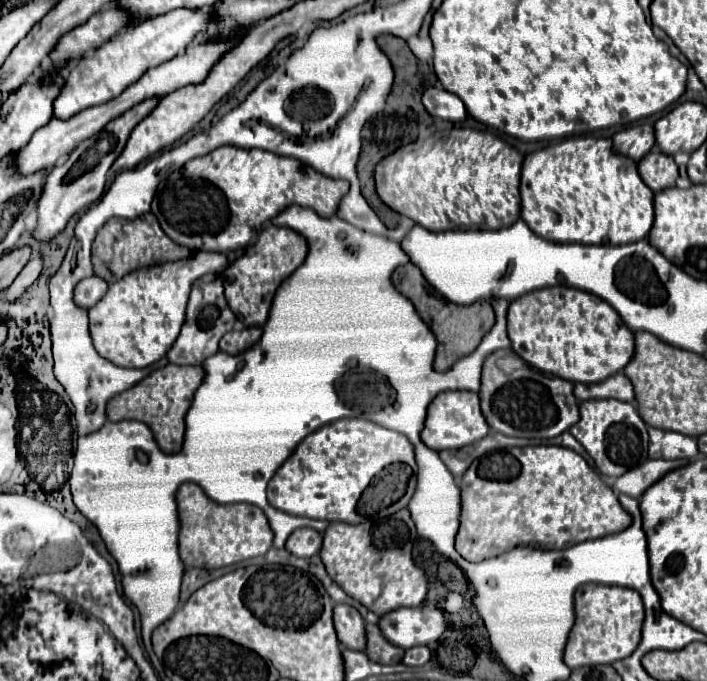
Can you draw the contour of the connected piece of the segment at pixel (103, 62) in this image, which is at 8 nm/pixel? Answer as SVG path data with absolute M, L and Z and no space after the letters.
M175 9L163 15L147 17L133 27L127 27L121 31L115 39L107 41L103 47L93 51L91 55L85 55L77 63L69 67L69 75L65 73L65 83L53 101L53 117L57 119L69 119L77 115L79 111L95 105L103 105L109 99L119 97L131 83L139 81L141 75L157 67L175 55L183 53L187 45L209 31L209 25L215 23L215 9Z

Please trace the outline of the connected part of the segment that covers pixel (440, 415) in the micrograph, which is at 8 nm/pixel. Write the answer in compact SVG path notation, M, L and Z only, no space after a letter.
M443 391L431 401L431 405L427 409L427 419L425 419L425 427L421 431L421 439L427 447L441 451L441 449L465 447L469 443L483 439L487 433L489 433L489 427L487 427L487 421L483 419L477 393L473 393L473 391Z

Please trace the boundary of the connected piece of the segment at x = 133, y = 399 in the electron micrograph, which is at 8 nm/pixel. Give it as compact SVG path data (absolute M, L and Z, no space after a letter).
M167 365L151 375L147 375L143 381L133 385L131 389L115 395L107 403L107 417L111 421L123 421L123 419L135 419L151 427L155 441L165 453L177 453L183 445L183 433L185 433L185 413L193 401L195 389L203 381L203 367L179 367L179 365Z

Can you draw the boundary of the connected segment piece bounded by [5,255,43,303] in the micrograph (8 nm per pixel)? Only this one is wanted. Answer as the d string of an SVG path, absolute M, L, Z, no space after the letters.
M35 255L25 267L23 267L23 271L15 277L15 281L11 283L11 287L5 291L5 299L7 299L7 303L13 303L13 301L17 301L17 299L21 299L25 293L27 293L27 289L31 287L31 283L39 277L39 273L41 273L41 255Z

